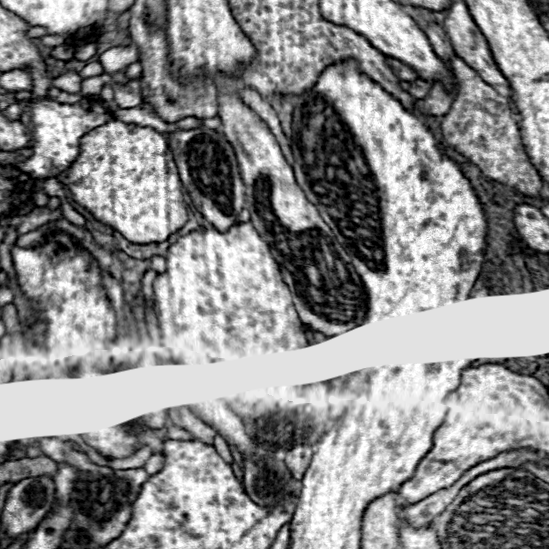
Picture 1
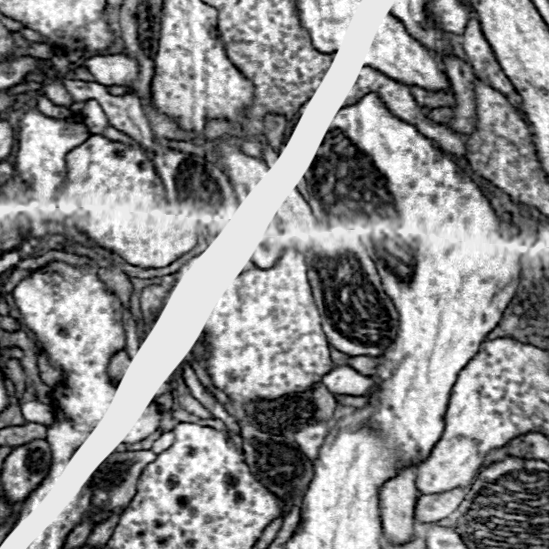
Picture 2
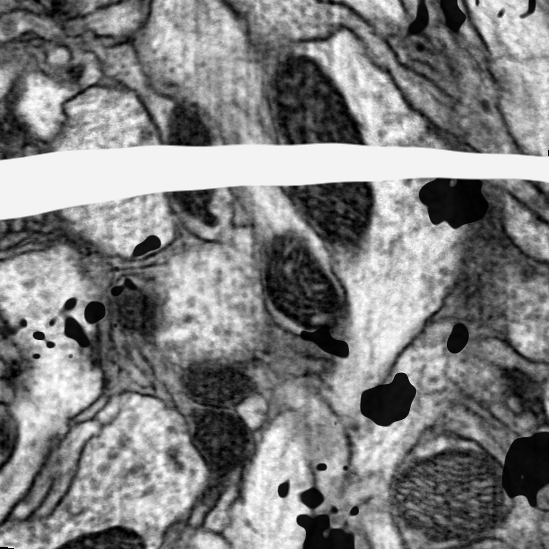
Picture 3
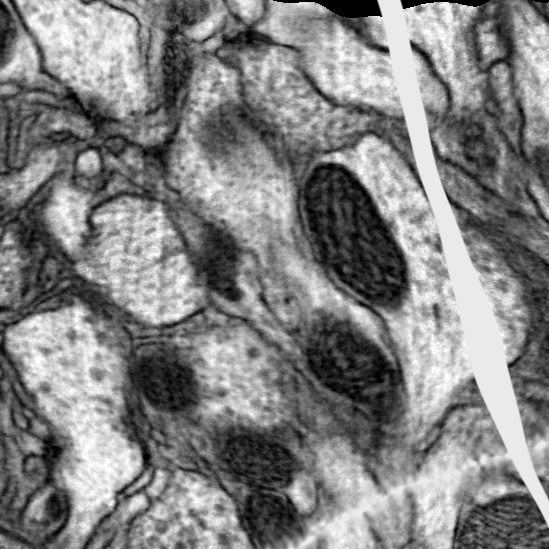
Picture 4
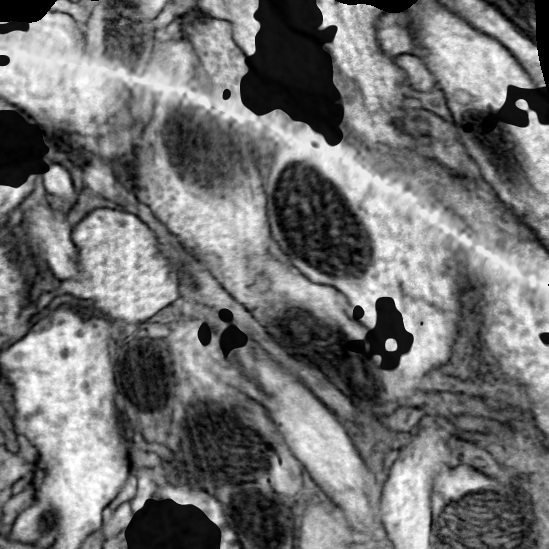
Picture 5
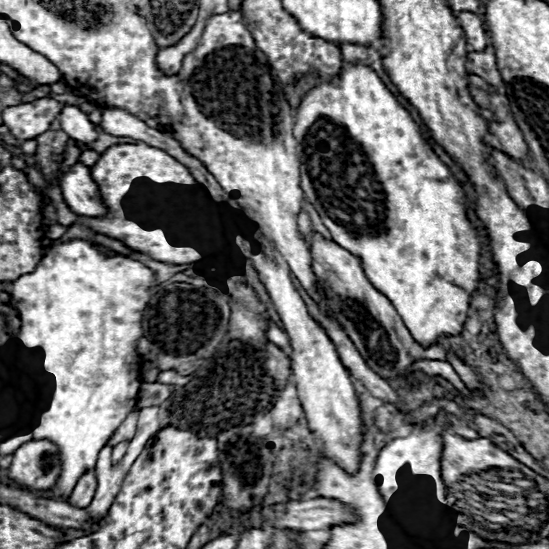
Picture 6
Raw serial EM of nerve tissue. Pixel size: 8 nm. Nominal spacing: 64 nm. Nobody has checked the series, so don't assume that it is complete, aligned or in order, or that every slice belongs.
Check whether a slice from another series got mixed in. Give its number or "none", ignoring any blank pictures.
none

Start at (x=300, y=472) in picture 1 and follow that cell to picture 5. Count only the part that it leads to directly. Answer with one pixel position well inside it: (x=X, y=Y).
(x=286, y=474)

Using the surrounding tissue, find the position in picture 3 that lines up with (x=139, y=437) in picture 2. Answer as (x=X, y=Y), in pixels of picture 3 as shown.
(x=81, y=406)

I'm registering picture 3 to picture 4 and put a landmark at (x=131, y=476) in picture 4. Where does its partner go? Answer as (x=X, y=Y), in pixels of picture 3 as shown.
(x=86, y=401)

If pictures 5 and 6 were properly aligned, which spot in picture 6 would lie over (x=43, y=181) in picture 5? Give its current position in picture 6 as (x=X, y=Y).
(x=60, y=121)

